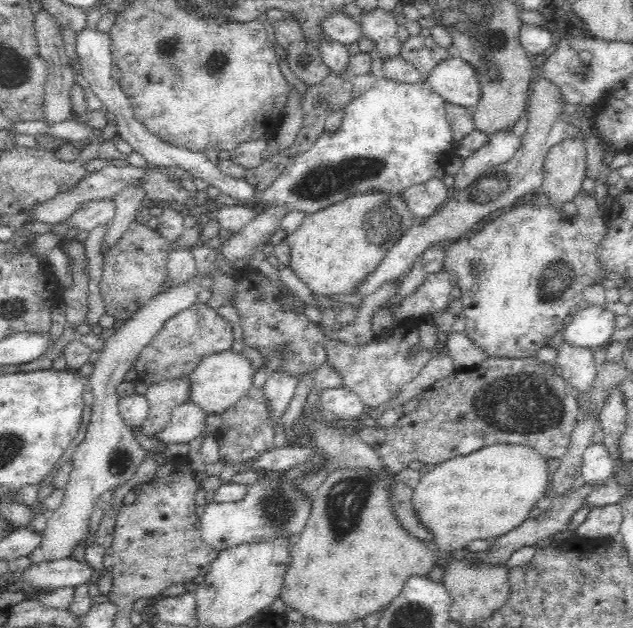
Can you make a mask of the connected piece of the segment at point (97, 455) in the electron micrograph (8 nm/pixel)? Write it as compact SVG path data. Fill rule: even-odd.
M198 269L193 272L195 275L191 279L181 281L167 290L161 290L145 305L141 305L132 316L125 318L125 323L118 327L115 333L104 341L90 375L94 402L86 437L75 449L72 458L73 471L70 472L67 488L64 489L63 500L54 512L48 514L46 528L41 532L41 545L28 556L32 563L39 564L71 557L75 545L87 538L91 509L97 503L99 496L133 479L135 471L145 459L145 449L137 443L132 429L124 423L117 409L117 401L120 397L117 396L115 387L123 381L125 373L134 367L137 356L146 345L151 343L165 322L198 302L197 294L203 287L201 281L208 278L212 280L212 273L210 271L202 273Z

